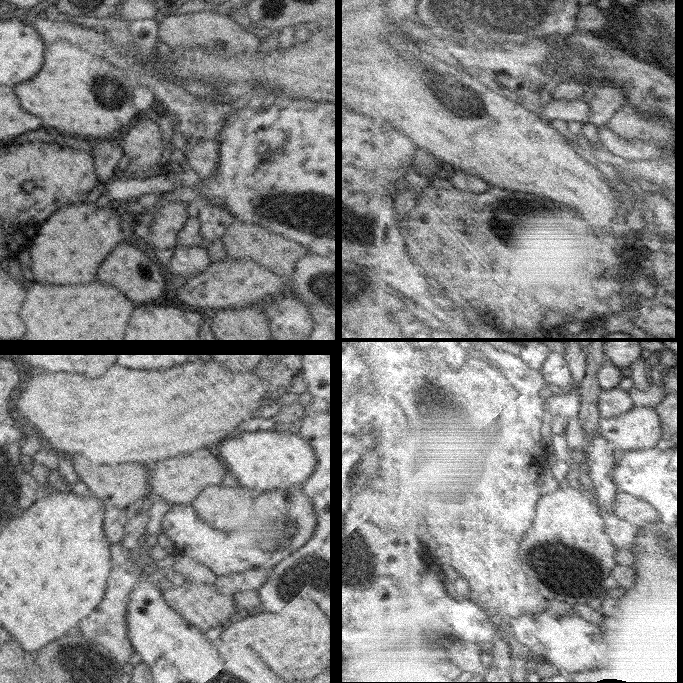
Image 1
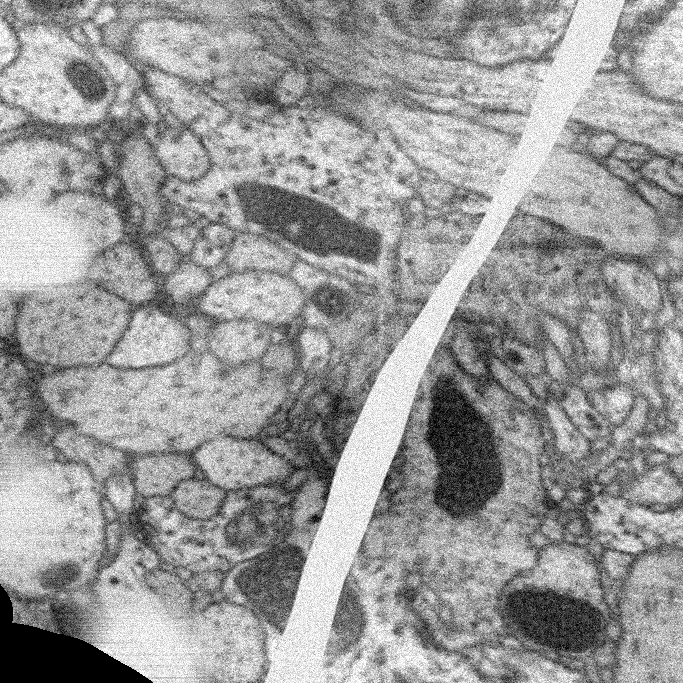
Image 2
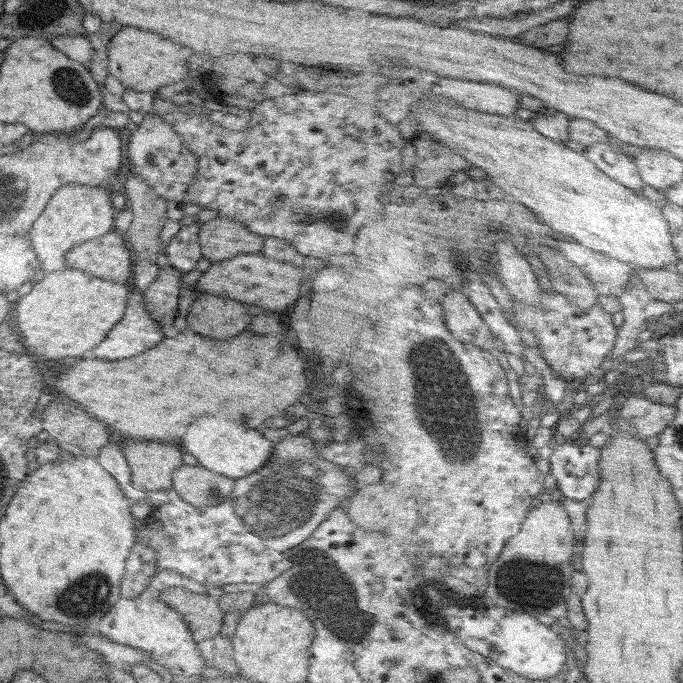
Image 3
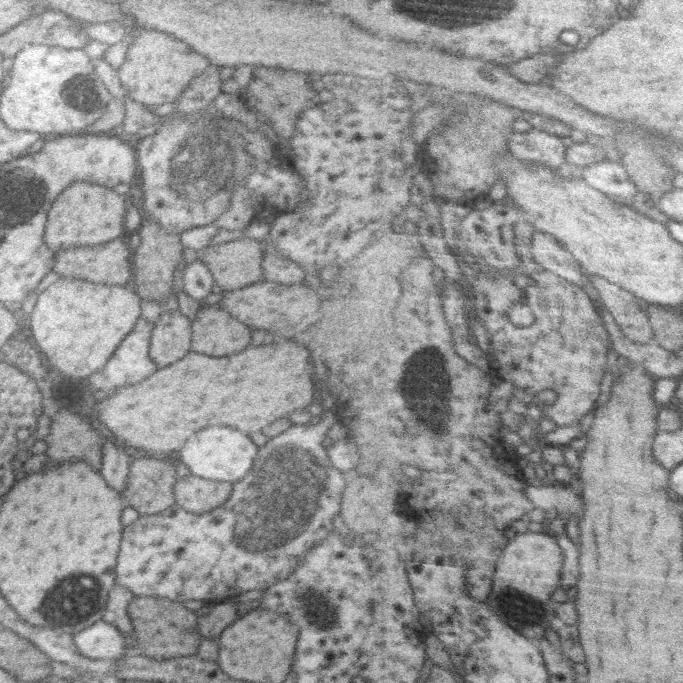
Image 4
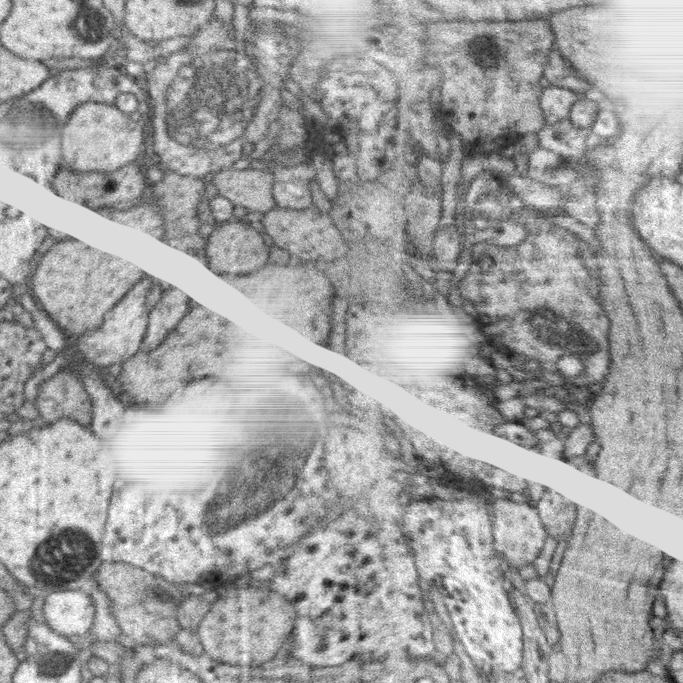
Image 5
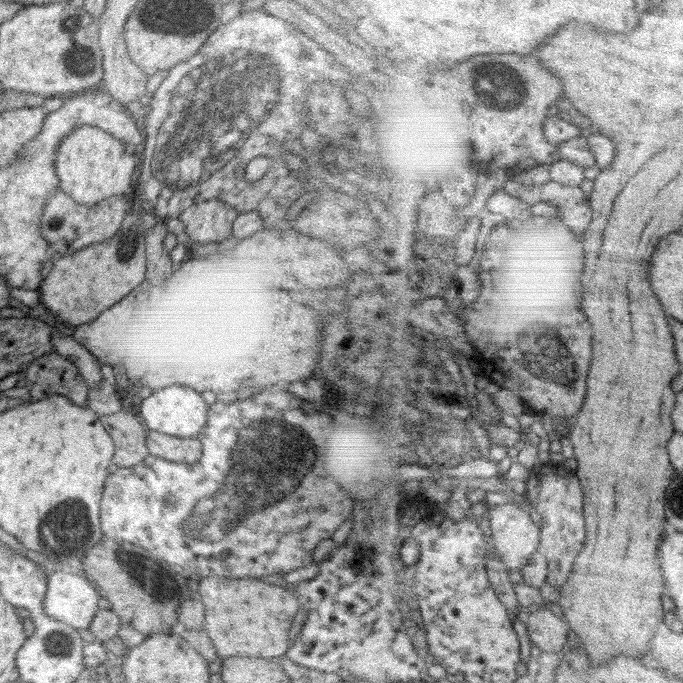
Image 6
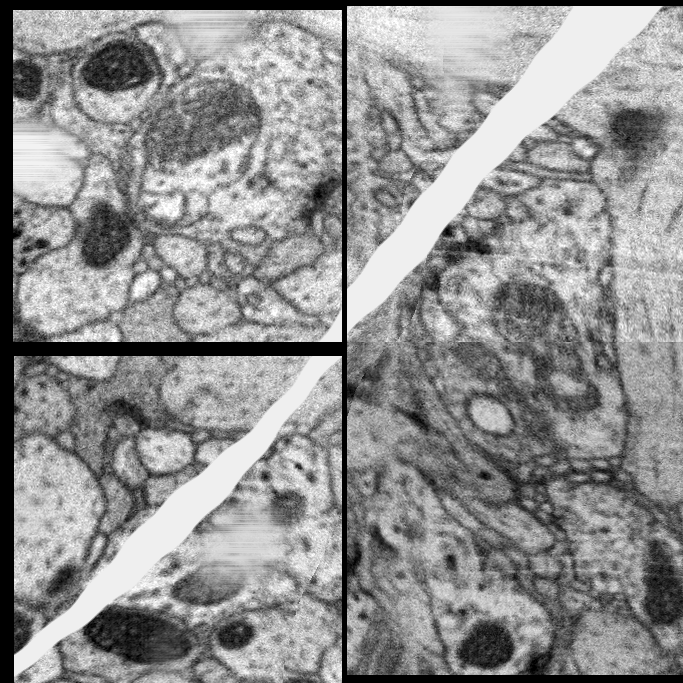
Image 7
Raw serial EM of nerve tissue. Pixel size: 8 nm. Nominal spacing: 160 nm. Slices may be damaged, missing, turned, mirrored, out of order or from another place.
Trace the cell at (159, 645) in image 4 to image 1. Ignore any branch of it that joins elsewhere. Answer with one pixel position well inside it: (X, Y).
(201, 605)

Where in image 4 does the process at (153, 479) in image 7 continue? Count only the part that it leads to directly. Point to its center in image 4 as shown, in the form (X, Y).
(197, 495)

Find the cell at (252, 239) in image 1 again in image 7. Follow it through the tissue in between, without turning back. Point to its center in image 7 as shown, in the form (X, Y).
(187, 256)

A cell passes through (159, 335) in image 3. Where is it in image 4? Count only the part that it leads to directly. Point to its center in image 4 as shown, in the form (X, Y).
(131, 363)

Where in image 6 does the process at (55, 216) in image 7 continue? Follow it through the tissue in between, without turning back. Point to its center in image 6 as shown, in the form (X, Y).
(70, 228)

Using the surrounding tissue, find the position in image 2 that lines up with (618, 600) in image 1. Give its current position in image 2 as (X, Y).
(618, 655)

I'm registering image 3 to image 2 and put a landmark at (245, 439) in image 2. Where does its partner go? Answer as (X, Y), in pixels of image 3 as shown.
(252, 430)

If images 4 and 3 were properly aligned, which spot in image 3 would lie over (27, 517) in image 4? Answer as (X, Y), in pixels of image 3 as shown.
(32, 502)

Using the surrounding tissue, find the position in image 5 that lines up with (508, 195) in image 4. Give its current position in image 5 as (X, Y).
(520, 150)

